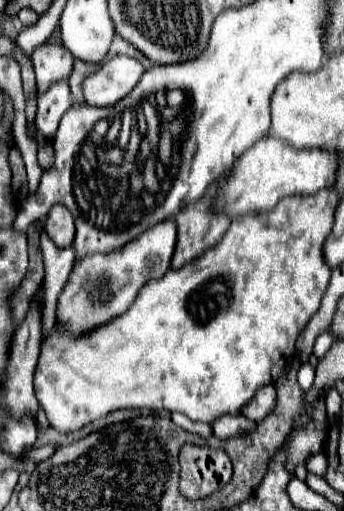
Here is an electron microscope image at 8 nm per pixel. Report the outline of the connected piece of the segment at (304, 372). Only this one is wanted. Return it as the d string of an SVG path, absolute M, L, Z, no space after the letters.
M310 363L300 365L298 369L298 385L302 387L302 391L308 391L314 383L314 367Z

